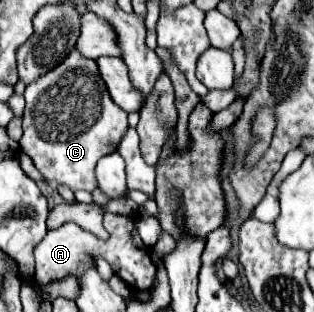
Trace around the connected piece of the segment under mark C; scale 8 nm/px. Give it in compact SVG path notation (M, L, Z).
M71 51L69 57L61 65L57 65L53 71L33 81L31 85L27 85L25 101L27 105L23 113L23 137L19 145L33 159L35 167L45 177L47 185L53 191L57 191L61 185L67 185L71 191L79 191L79 189L95 191L97 189L97 179L95 179L97 161L113 153L129 129L127 113L111 101L107 87L103 79L99 77L95 61L85 59L77 51Z

